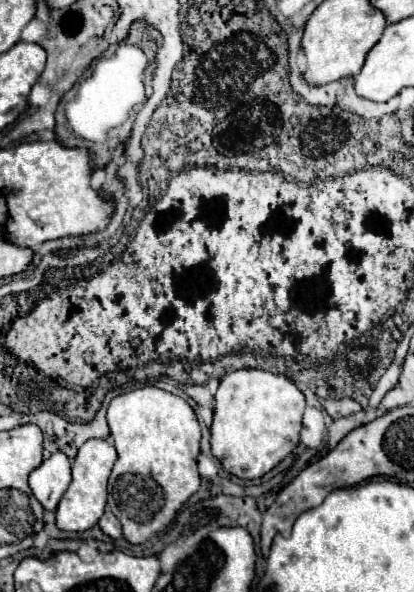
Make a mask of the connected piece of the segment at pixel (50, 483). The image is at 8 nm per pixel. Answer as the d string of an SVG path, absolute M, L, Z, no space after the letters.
M56 451L50 459L46 459L38 469L30 473L30 489L32 495L42 503L46 511L56 511L60 497L66 493L70 485L70 459Z

